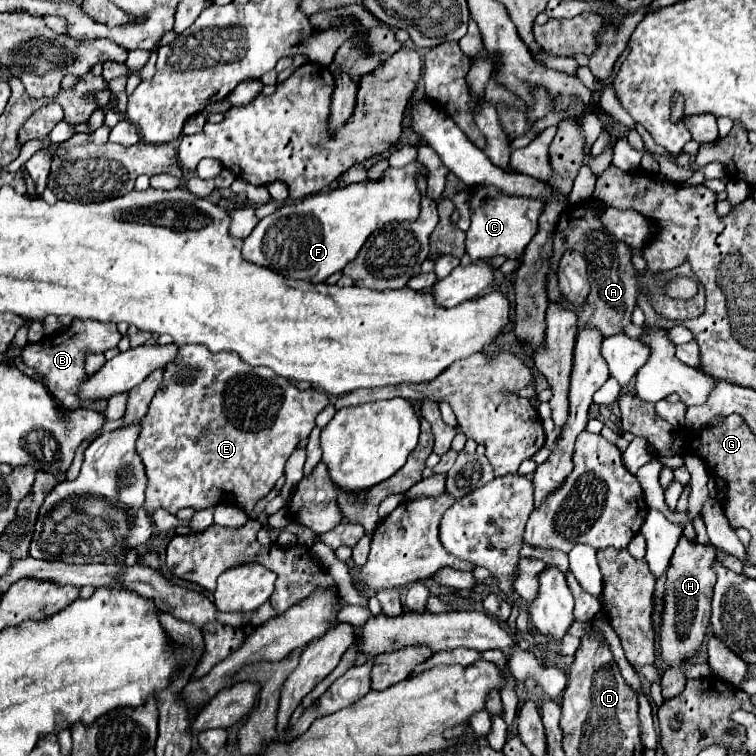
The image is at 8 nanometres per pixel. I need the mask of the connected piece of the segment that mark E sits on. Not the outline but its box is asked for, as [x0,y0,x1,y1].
[136,344,328,522]

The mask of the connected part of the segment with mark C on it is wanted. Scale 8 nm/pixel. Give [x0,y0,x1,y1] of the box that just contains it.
[466,184,542,262]

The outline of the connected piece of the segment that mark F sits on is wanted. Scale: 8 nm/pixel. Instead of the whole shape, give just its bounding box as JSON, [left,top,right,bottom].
[242,162,426,282]

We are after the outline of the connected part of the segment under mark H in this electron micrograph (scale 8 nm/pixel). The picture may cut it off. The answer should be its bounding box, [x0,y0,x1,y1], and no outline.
[660,536,716,700]

